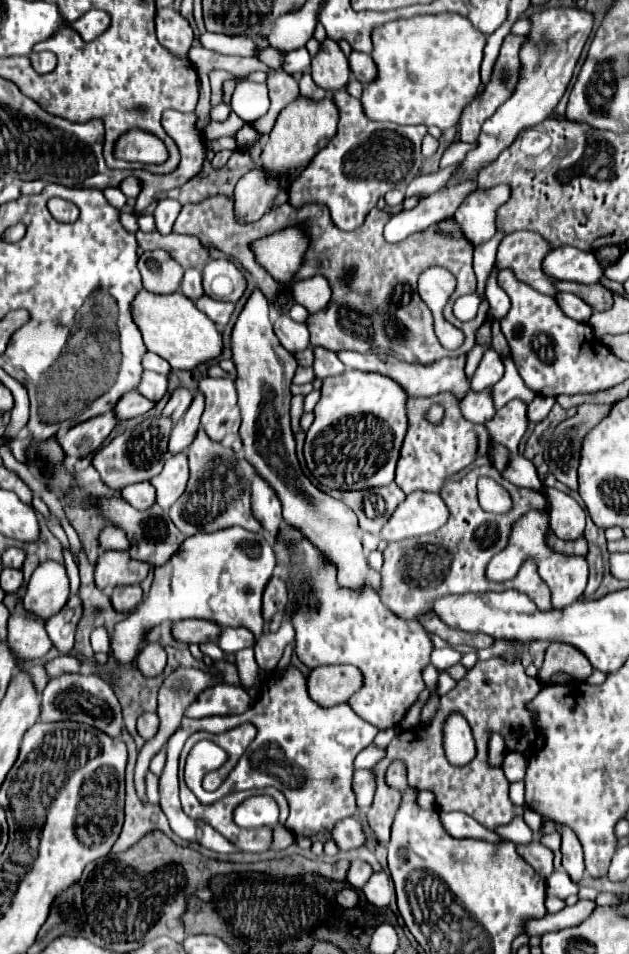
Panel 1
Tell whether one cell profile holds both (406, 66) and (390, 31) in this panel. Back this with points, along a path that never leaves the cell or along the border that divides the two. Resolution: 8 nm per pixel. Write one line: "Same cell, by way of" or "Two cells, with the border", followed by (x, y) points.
Same cell, by way of (399, 50)

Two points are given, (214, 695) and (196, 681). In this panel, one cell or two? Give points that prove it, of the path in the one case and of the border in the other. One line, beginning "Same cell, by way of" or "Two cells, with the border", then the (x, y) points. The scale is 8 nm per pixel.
Two cells, with the border (184, 717), (186, 709), (191, 705), (191, 702), (198, 698), (198, 695), (203, 690), (220, 682)

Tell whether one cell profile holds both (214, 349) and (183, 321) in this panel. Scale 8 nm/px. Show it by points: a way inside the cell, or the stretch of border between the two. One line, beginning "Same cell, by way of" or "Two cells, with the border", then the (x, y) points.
Same cell, by way of (190, 341)

